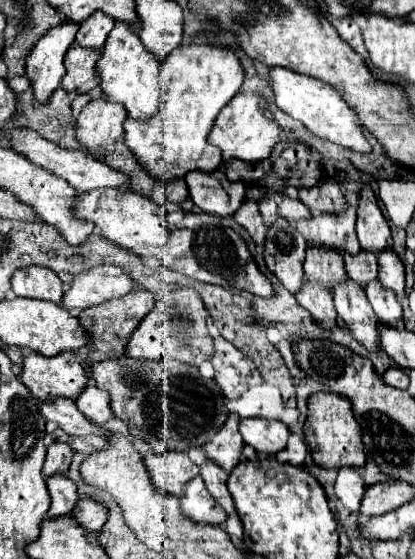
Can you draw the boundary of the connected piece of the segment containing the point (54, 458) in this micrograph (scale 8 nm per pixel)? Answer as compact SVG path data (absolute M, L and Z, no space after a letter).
M52 443L48 447L46 453L46 461L42 467L44 477L52 477L52 475L64 475L68 471L68 465L72 461L72 449L66 443Z

